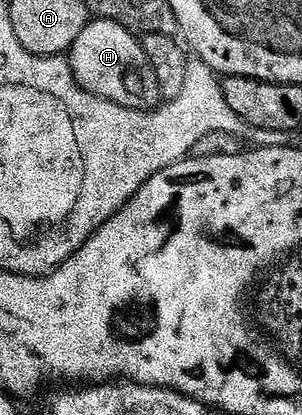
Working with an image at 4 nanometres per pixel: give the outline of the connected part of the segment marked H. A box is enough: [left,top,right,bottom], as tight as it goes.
[67,19,162,112]

